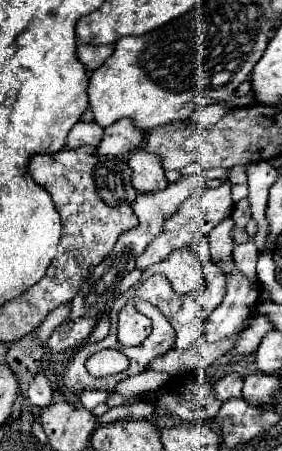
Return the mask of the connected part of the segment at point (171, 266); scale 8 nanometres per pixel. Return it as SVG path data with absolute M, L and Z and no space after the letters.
M173 251L167 259L147 267L141 281L147 281L151 275L161 273L171 283L177 293L193 293L205 287L205 277L201 271L199 259L191 251Z

